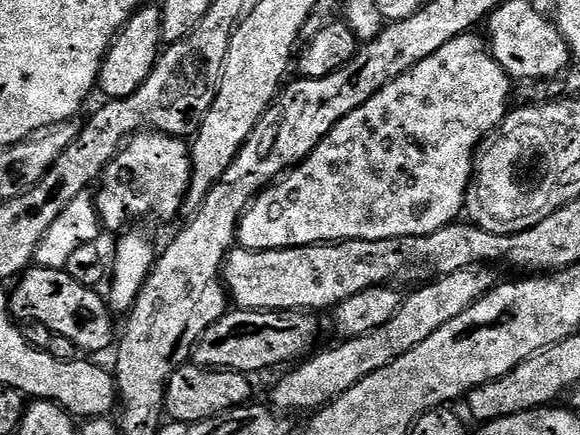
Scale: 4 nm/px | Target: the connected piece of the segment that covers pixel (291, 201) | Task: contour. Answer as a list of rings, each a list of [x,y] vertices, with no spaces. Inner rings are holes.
[[[464,34],[453,38],[453,42],[445,42],[437,54],[429,54],[425,62],[417,62],[405,74],[401,74],[393,82],[389,82],[365,106],[350,112],[323,141],[313,149],[295,168],[290,169],[278,182],[260,192],[252,200],[243,217],[239,219],[237,240],[250,252],[265,250],[281,250],[282,248],[304,248],[310,244],[334,244],[341,240],[388,240],[402,236],[428,236],[441,230],[447,224],[454,224],[460,219],[467,202],[467,187],[475,174],[475,154],[479,145],[499,127],[499,123],[507,117],[511,96],[513,100],[513,81],[507,71],[491,56],[488,41],[479,34]]]

